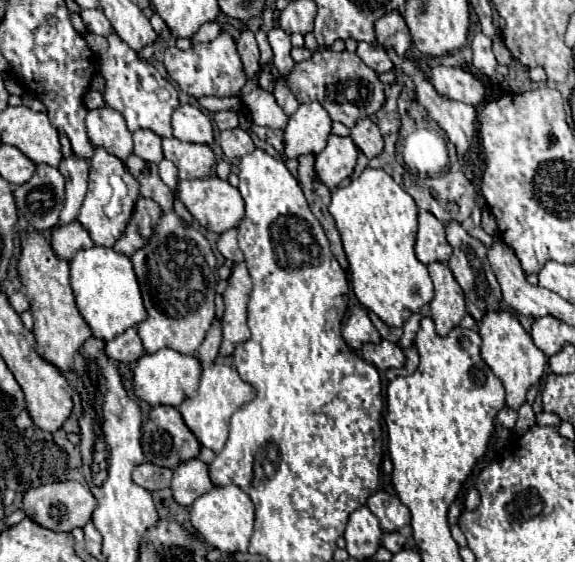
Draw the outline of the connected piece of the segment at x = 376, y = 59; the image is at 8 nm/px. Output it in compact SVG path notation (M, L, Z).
M359 43L357 47L357 55L361 57L361 61L365 65L369 65L371 69L375 69L377 73L383 73L383 71L391 71L395 65L393 61L389 59L389 55L385 51L379 51L379 49L373 49L371 45L363 45Z

